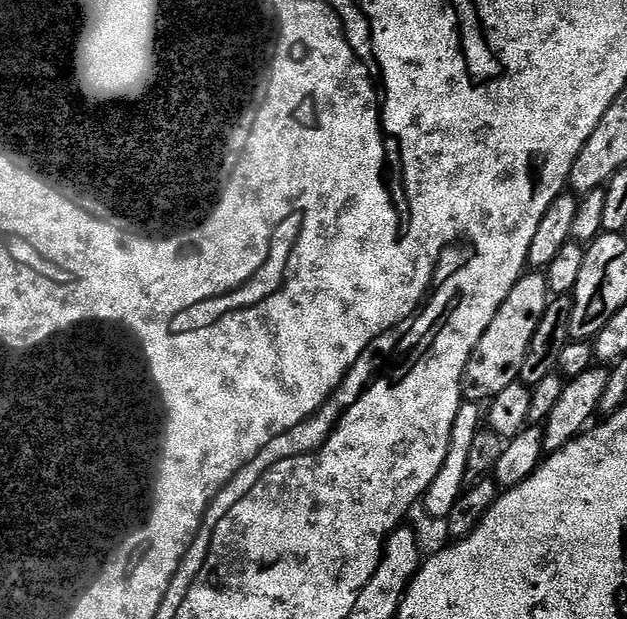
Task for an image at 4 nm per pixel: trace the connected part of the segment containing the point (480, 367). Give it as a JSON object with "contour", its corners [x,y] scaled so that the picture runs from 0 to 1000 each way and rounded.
{"contour":[[[839,441],[823,454],[823,460],[817,460],[817,473],[810,473],[791,512],[785,512],[785,525],[772,532],[772,544],[766,544],[766,551],[759,551],[759,564],[753,564],[753,577],[737,611],[737,641],[742,649],[774,653],[801,630],[810,628],[810,622],[828,617],[826,604],[829,590],[836,590],[836,570],[842,570],[842,557],[848,557],[855,525],[861,525],[861,512],[868,512],[879,481],[869,443]]]}

